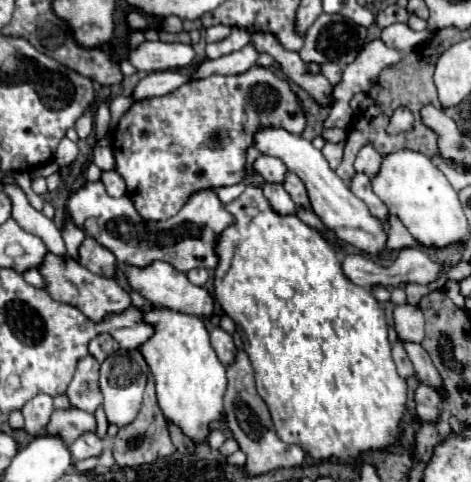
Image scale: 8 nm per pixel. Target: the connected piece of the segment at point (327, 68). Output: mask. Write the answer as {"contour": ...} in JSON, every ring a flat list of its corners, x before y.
{"contour":[[320,63,320,73,322,73,332,85,336,85,336,83,340,81,342,69,340,69,340,65,336,65,336,63]]}

